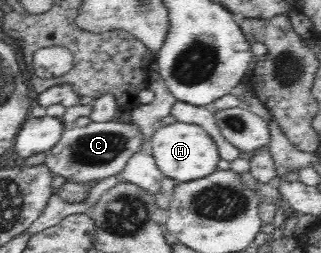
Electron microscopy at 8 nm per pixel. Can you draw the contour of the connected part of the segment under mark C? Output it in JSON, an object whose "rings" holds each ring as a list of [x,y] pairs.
{"rings":[[[101,121],[92,122],[85,127],[66,127],[62,132],[62,137],[59,142],[48,151],[47,160],[44,164],[47,169],[54,174],[54,176],[63,176],[67,180],[74,183],[89,182],[90,180],[102,180],[109,178],[109,176],[118,175],[127,165],[129,158],[132,158],[136,152],[142,150],[144,142],[149,138],[144,138],[140,126],[133,122],[123,123],[119,121]]]}

